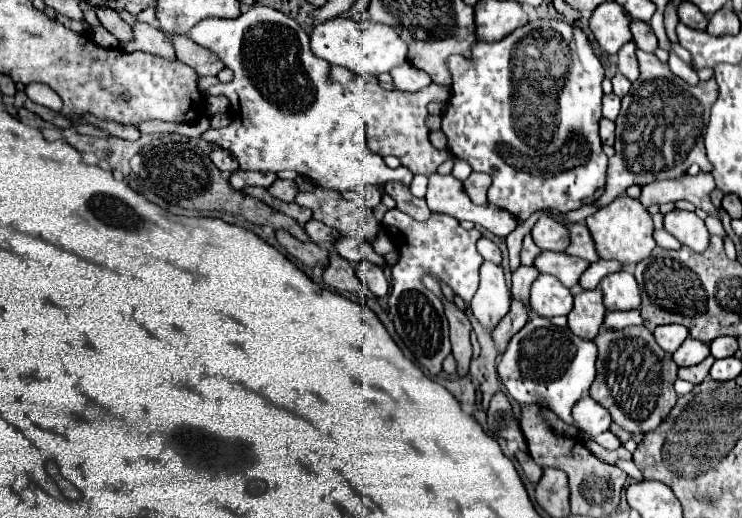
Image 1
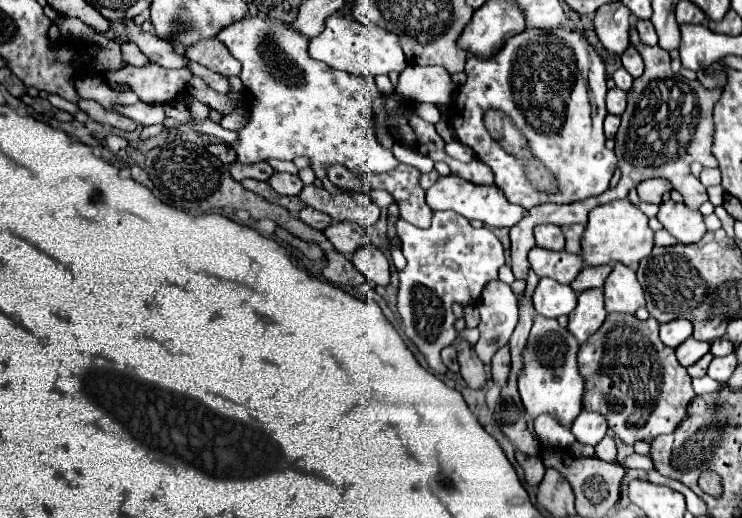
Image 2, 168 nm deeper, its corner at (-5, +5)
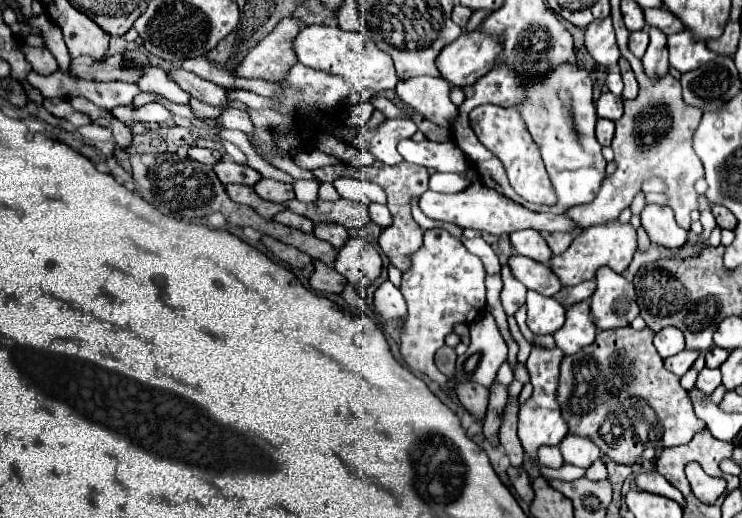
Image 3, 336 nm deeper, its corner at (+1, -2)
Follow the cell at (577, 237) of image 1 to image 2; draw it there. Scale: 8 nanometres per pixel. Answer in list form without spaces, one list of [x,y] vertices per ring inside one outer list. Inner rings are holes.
[[[582,224],[562,226],[562,232],[564,232],[564,236],[566,236],[566,252],[570,252],[570,254],[580,254],[580,252],[582,252],[584,226],[582,226]]]

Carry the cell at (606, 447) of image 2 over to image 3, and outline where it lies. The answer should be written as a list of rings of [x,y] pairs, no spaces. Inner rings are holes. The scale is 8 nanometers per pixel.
[[[598,459],[588,471],[586,471],[586,477],[592,481],[602,481],[602,479],[606,479],[606,475],[608,475],[608,471],[606,471],[606,465]]]

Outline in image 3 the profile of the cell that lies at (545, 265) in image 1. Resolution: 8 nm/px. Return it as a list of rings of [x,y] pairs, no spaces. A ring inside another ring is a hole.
[[[512,255],[508,259],[508,267],[510,267],[514,279],[524,283],[526,289],[538,291],[546,297],[552,297],[554,293],[558,293],[562,289],[558,277],[554,277],[554,273],[550,273],[550,267],[544,263],[530,261],[528,257],[522,257],[522,255]]]

